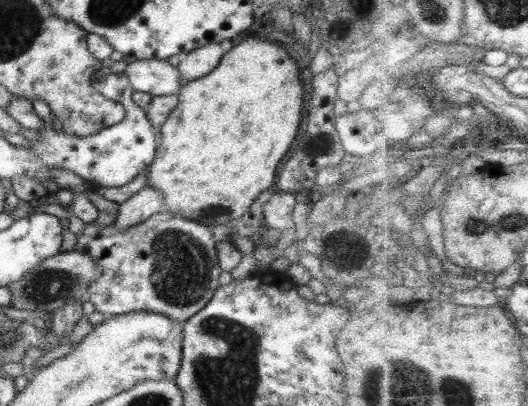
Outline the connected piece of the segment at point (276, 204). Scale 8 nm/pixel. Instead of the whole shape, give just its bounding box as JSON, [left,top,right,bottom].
[262,190,295,229]

